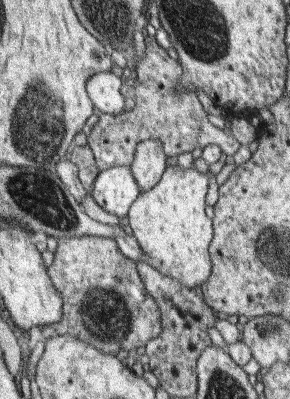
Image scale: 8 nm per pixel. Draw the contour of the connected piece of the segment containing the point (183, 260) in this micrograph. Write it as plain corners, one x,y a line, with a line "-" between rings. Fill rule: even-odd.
222,160
210,164
208,172
202,174
196,167
188,169
179,165
168,166
164,174
150,190
141,192
132,203
128,211
128,220
133,235
136,237
140,248
144,251
146,263
153,266
166,276
179,280
188,288
201,285
211,273
211,256
209,251
210,241
213,239
213,220
206,215
206,193
210,186
210,175
216,178
225,175
227,166

